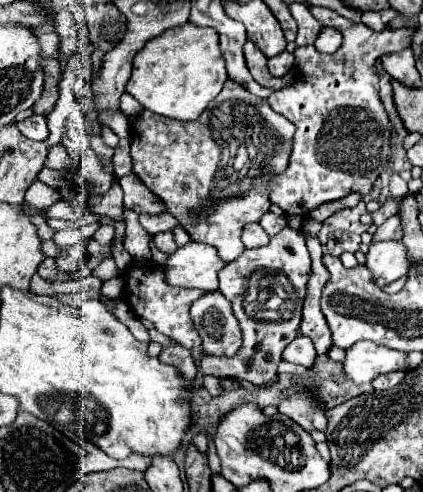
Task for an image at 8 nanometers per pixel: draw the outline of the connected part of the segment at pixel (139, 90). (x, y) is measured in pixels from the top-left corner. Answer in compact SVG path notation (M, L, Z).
M186 22L146 42L134 58L134 70L126 84L126 92L154 114L176 120L194 120L216 98L226 78L228 74L218 48L216 30L198 28Z

